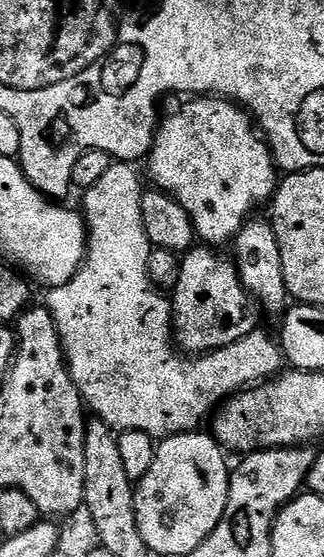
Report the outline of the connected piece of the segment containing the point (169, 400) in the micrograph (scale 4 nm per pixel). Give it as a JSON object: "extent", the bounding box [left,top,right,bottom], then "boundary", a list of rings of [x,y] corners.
{"extent":[44,162,284,438],"boundary":[[[112,162],[108,166],[108,170],[102,177],[96,181],[96,186],[85,189],[80,205],[81,211],[84,213],[86,221],[86,259],[82,261],[82,267],[78,269],[78,273],[70,279],[68,283],[59,288],[51,288],[45,293],[46,300],[44,306],[52,314],[52,318],[56,322],[56,330],[60,334],[60,342],[62,343],[62,353],[66,355],[66,367],[70,370],[72,382],[78,388],[78,392],[82,395],[82,399],[89,411],[93,413],[97,419],[105,422],[111,430],[118,432],[127,432],[128,430],[144,430],[144,434],[155,438],[165,438],[168,436],[178,436],[182,432],[193,432],[203,427],[202,423],[207,423],[208,417],[223,402],[230,399],[231,396],[257,385],[259,382],[265,382],[281,373],[284,368],[284,357],[277,339],[274,340],[268,333],[263,330],[256,330],[252,334],[248,334],[244,338],[240,338],[240,342],[236,342],[232,346],[224,346],[218,348],[214,352],[203,352],[201,354],[183,354],[176,347],[176,333],[172,327],[172,304],[169,299],[166,300],[161,291],[155,288],[150,282],[148,274],[148,258],[152,251],[152,245],[148,234],[144,230],[144,214],[140,214],[140,202],[144,185],[138,177],[138,172],[133,163],[130,162]]]}

